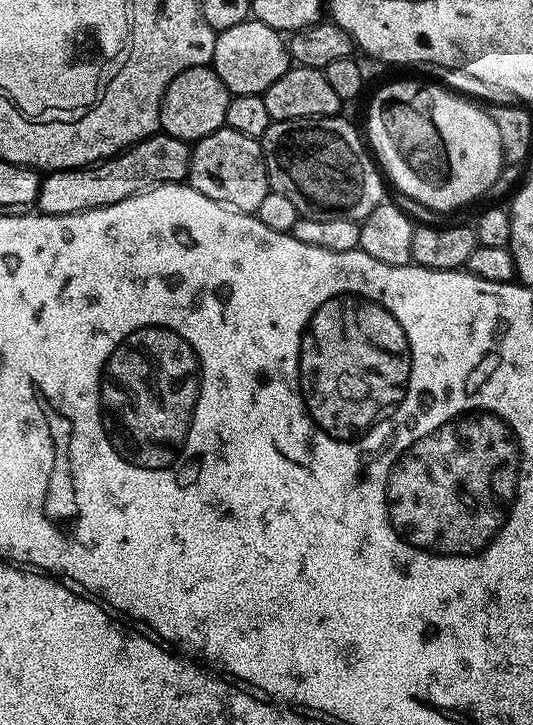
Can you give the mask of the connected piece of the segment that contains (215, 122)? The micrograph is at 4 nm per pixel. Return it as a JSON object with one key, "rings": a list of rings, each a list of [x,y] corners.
{"rings":[[[194,66],[182,70],[169,82],[160,107],[160,128],[163,135],[173,136],[185,142],[194,142],[202,136],[225,127],[226,106],[230,99],[228,87],[218,78],[211,66]]]}

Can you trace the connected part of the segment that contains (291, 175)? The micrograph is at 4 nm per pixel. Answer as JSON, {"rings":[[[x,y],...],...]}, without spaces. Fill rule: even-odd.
{"rings":[[[343,115],[335,116],[311,116],[310,118],[290,118],[289,120],[273,120],[272,125],[268,127],[262,137],[262,147],[264,149],[264,161],[266,162],[266,170],[269,174],[276,173],[282,176],[288,185],[294,186],[306,199],[312,204],[318,204],[322,208],[329,208],[327,211],[332,214],[343,214],[349,220],[357,222],[364,219],[365,216],[371,214],[379,204],[385,203],[384,184],[386,188],[386,180],[382,175],[381,169],[378,167],[377,161],[374,159],[373,153],[366,147],[365,137],[351,124],[348,120],[343,120]]]}

